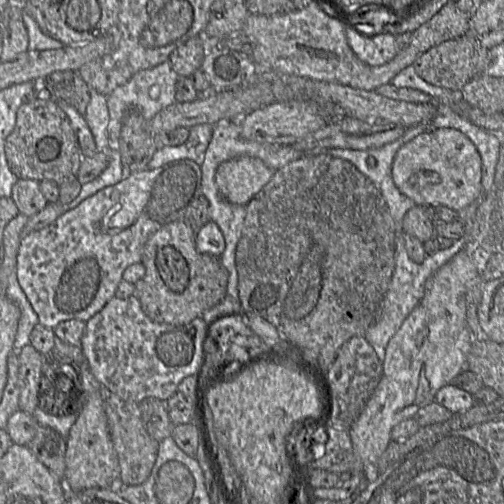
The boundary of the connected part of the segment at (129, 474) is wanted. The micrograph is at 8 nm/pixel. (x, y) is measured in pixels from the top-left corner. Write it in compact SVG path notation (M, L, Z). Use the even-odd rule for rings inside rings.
M105 386L99 390L103 395L103 407L107 417L110 437L117 453L120 466L119 480L125 485L140 485L150 476L155 464L159 442L146 431L139 409L139 403L122 400Z

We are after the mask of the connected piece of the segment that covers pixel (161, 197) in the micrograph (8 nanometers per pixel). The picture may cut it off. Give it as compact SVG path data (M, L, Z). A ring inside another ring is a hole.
M187 158L169 162L155 169L133 172L126 179L99 190L94 195L84 199L77 207L65 211L54 222L46 227L24 235L21 239L17 255L17 279L21 289L37 314L39 323L54 330L54 328L62 321L77 319L86 322L99 312L105 304L115 296L125 269L131 264L141 262L144 246L150 236L162 226L176 220L184 219L188 207L202 194L201 184L201 165L195 160Z

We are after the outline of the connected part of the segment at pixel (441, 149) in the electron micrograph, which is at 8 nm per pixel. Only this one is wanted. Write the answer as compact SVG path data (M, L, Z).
M452 128L430 129L403 145L395 155L392 177L405 196L424 207L447 206L459 211L483 196L481 155L465 134Z

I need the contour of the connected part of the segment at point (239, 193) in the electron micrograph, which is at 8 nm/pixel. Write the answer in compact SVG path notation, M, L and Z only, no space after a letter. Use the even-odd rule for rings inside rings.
M240 156L219 165L215 183L227 201L247 205L270 181L275 171L259 158Z

